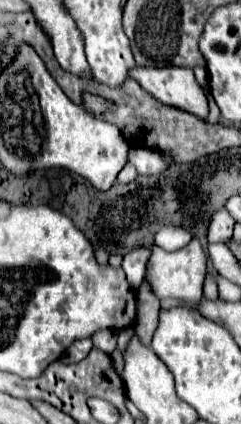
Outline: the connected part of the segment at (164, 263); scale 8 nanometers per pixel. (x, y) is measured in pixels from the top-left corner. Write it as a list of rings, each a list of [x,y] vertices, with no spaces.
[[[191,239],[185,247],[177,249],[177,251],[163,251],[159,247],[153,247],[151,257],[149,257],[149,281],[151,281],[151,289],[155,291],[155,295],[159,299],[165,297],[173,297],[173,299],[183,299],[183,301],[191,301],[197,303],[201,299],[201,287],[203,287],[203,277],[207,271],[207,255],[201,249],[199,239]]]

